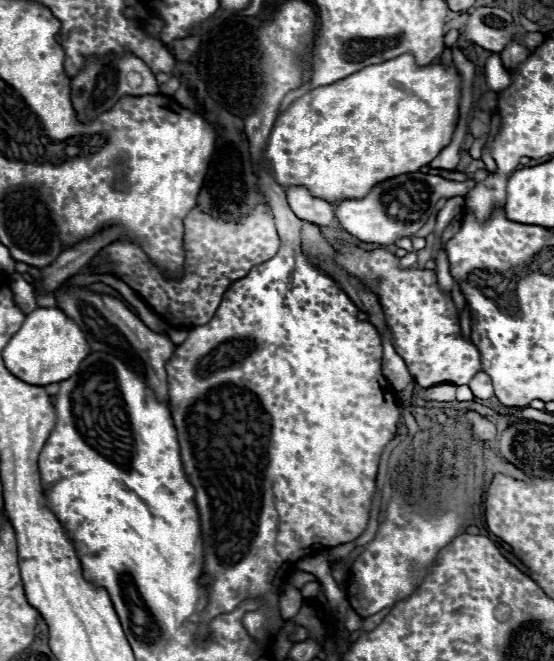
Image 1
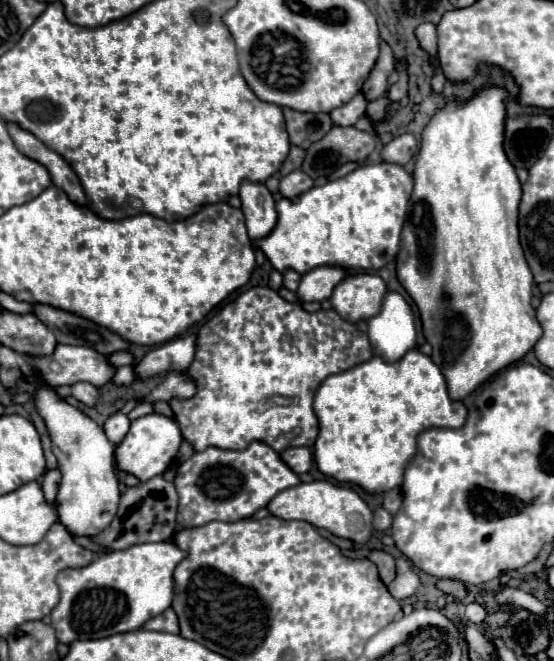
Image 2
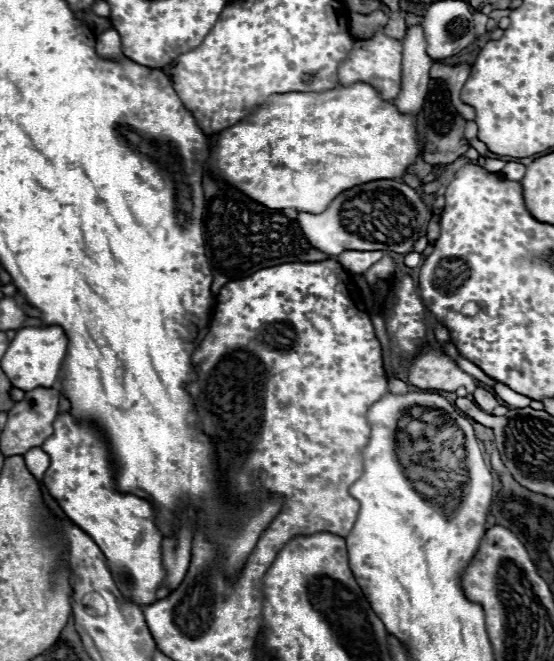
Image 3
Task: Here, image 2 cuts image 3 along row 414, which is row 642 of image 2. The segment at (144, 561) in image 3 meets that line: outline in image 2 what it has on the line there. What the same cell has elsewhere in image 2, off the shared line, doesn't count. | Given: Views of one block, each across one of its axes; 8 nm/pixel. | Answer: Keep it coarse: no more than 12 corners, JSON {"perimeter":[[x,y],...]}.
{"perimeter":[[172,540],[56,578],[62,644],[142,628],[172,604]]}

